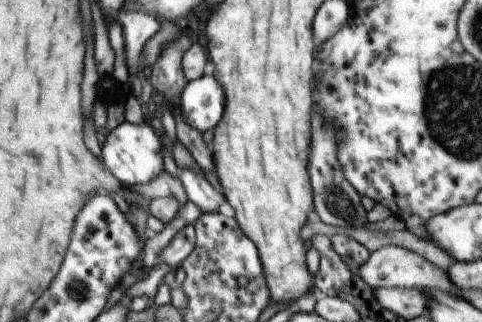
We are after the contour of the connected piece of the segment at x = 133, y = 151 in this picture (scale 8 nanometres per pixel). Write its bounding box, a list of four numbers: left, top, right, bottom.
[101,120,164,188]

